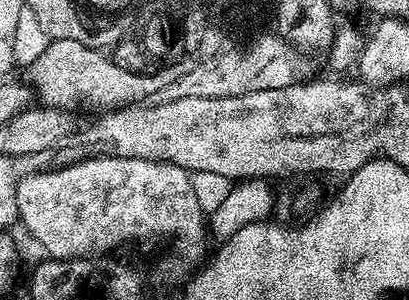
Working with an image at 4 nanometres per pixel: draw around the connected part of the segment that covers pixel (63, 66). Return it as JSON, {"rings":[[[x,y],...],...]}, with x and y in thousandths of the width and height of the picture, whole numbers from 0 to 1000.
{"rings":[[[156,130],[122,133],[110,177],[100,177],[71,227],[73,273],[90,307],[93,340],[110,357],[178,373],[191,373],[193,357],[303,363],[386,320],[379,290],[403,297],[399,250],[389,247],[389,263],[330,263],[337,240],[298,207],[242,187],[235,157]]]}

